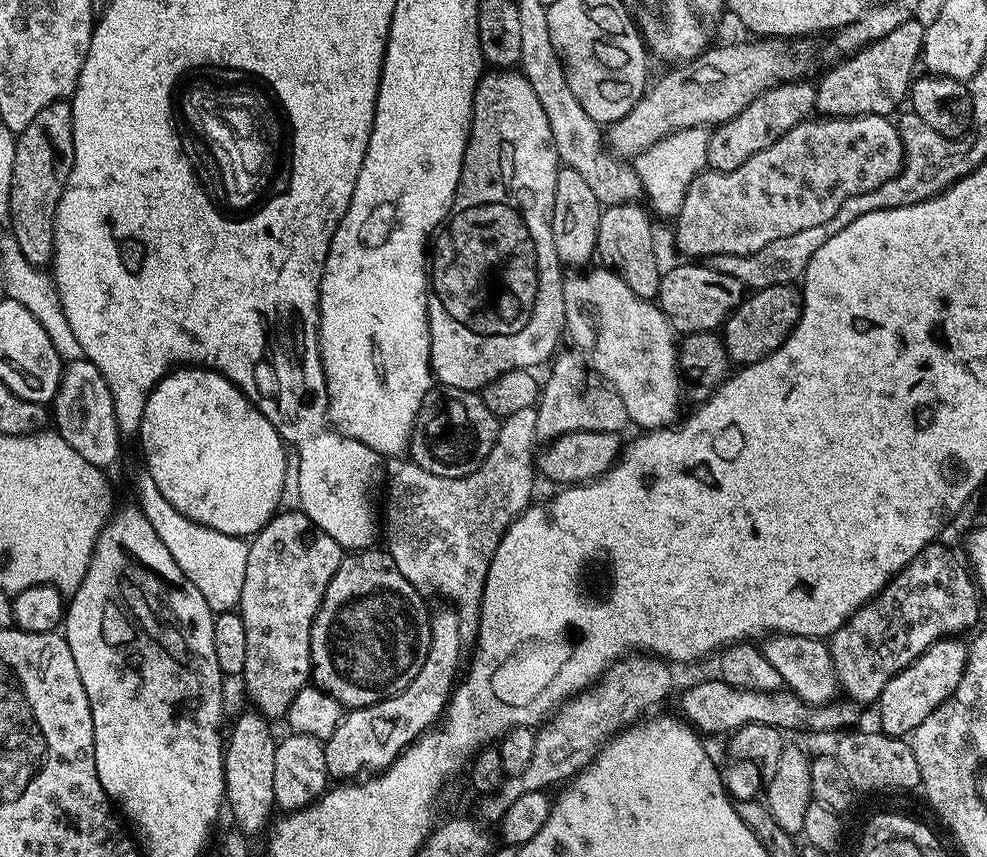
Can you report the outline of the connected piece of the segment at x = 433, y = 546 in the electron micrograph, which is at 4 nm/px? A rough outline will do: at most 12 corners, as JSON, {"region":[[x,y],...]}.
{"region":[[536,409],[469,476],[405,462],[382,540],[476,643],[486,574],[533,503]]}

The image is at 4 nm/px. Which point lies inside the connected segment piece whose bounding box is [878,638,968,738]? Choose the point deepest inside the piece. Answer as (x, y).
(909, 698)

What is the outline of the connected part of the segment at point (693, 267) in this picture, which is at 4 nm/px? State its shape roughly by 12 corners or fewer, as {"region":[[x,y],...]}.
{"region":[[704,262],[663,273],[677,333],[719,329],[746,285]]}

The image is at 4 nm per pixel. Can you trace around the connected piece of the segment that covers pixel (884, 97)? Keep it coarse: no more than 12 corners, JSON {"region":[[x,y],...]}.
{"region":[[923,23],[845,55],[816,84],[821,117],[886,116],[905,103]]}

